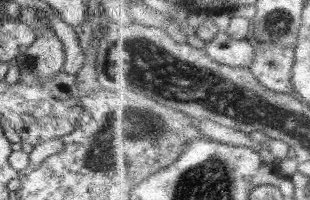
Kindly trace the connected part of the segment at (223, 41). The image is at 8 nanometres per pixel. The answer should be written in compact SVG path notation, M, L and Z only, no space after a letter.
M222 29L211 42L207 42L204 49L219 63L237 67L253 67L258 52L253 43L233 38L227 29Z

